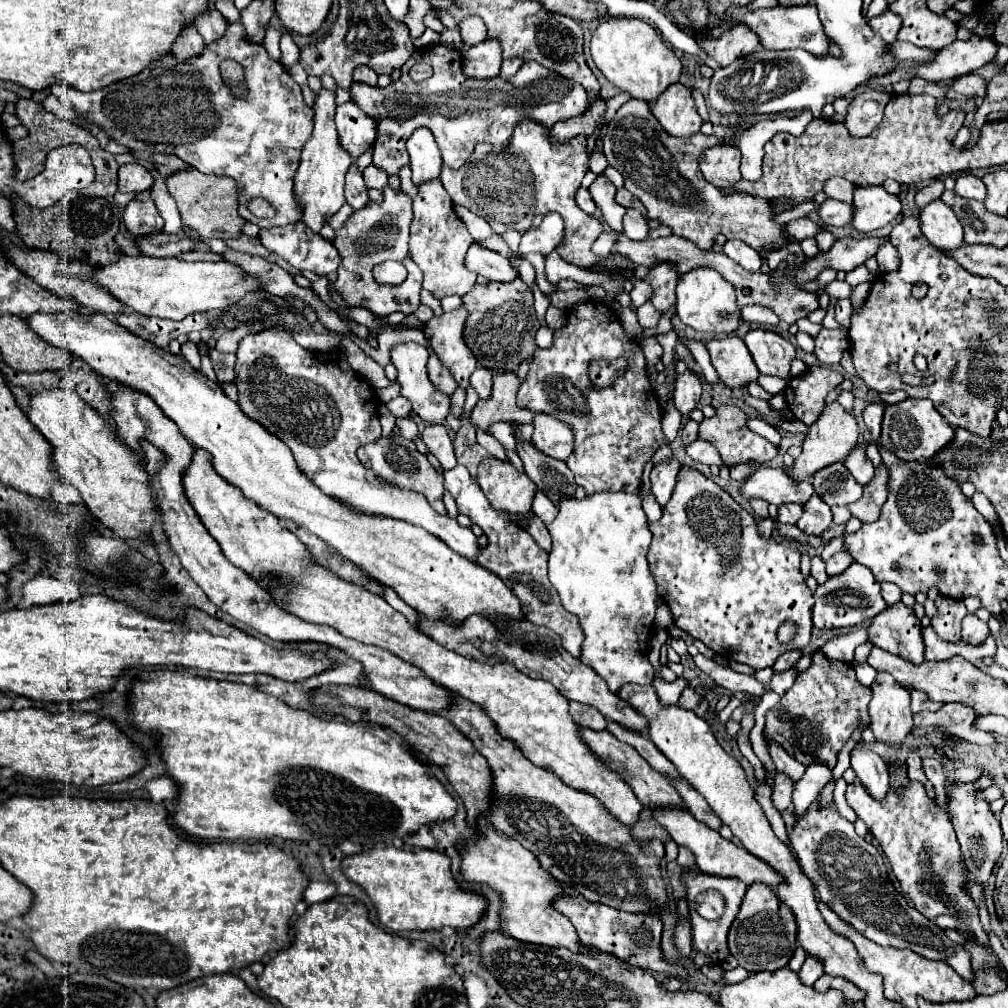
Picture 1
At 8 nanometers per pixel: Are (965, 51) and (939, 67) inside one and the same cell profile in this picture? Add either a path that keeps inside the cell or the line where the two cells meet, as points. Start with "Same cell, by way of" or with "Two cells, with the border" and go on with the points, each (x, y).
Same cell, by way of (953, 60)

